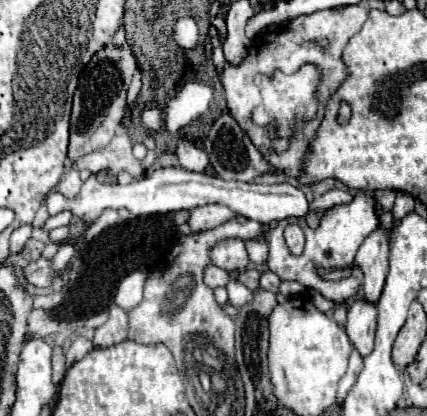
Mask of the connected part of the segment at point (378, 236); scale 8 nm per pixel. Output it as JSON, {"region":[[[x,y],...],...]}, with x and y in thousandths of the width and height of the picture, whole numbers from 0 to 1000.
{"region":[[[888,543],[855,572],[831,615],[831,635],[836,644],[845,644],[855,663],[850,697],[859,721],[883,726],[892,712],[892,692],[906,663],[906,620],[911,620],[911,582],[902,548]]]}

